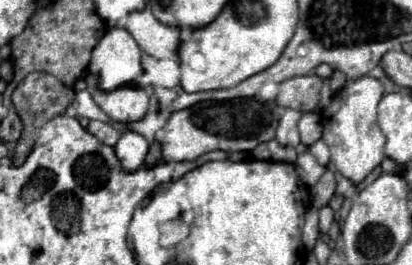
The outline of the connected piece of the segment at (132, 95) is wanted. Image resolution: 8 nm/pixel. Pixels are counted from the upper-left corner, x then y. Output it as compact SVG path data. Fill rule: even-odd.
M87 76L87 84L93 88L95 104L99 104L99 108L111 122L137 122L149 112L149 94L145 88L123 86L111 92L101 92L95 86L93 76Z

